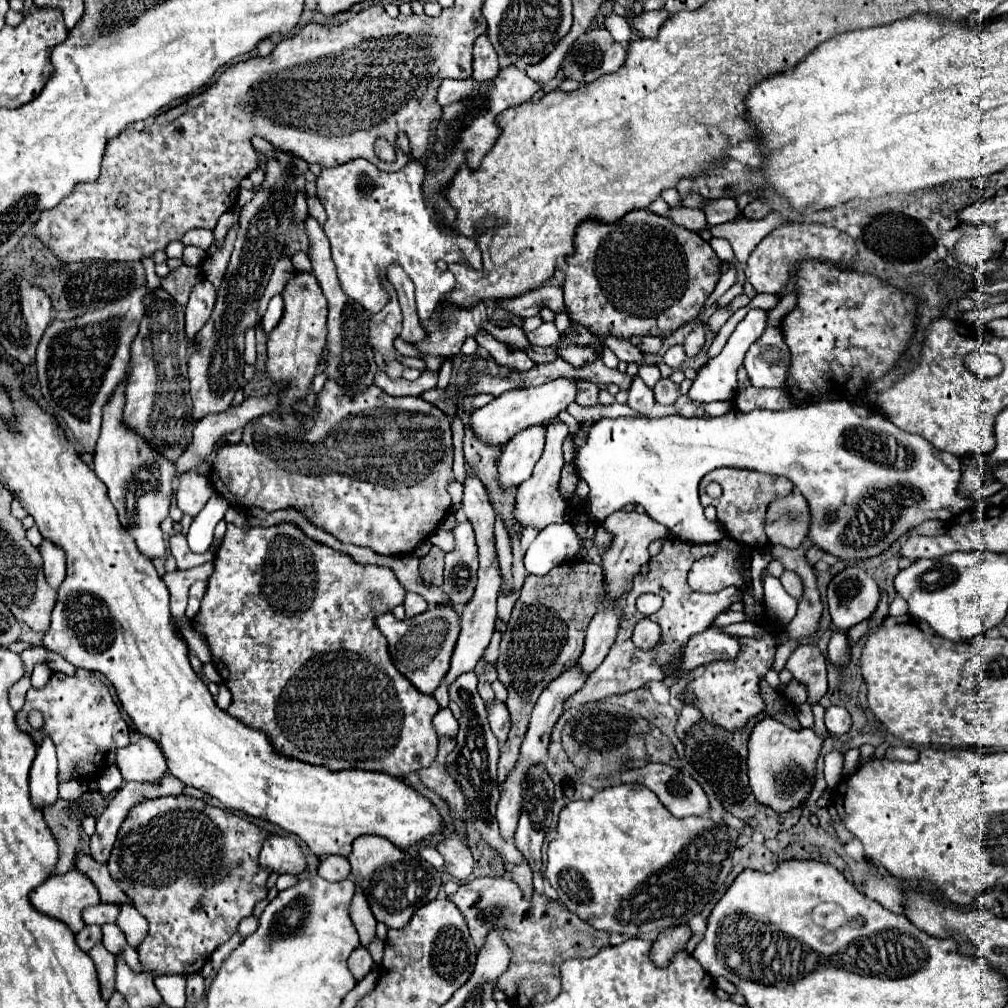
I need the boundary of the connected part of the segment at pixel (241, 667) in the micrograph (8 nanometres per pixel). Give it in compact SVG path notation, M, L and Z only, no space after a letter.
M227 524L225 538L215 554L215 570L207 582L207 592L201 602L201 608L191 620L193 628L207 640L211 650L211 660L221 674L225 686L233 694L233 702L227 708L227 712L239 720L243 720L249 726L255 726L257 730L265 732L273 746L289 756L297 758L301 762L327 766L331 770L347 770L347 768L363 768L363 770L375 770L383 772L395 778L401 778L409 772L419 772L423 766L429 766L435 760L437 754L437 732L433 728L433 716L439 712L439 704L433 696L419 694L407 678L401 678L397 668L393 666L387 650L387 640L375 626L375 618L395 606L399 606L405 600L405 588L397 580L395 572L391 568L383 566L361 566L353 562L351 556L341 554L325 544L319 544L311 538L307 538L297 526L293 524L279 524L271 528L237 528L233 524Z

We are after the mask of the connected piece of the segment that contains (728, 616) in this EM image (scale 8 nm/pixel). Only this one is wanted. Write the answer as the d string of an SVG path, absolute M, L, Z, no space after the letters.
M727 610L721 613L712 623L714 627L723 627L730 624L748 621L747 617L743 612L734 612L731 610Z

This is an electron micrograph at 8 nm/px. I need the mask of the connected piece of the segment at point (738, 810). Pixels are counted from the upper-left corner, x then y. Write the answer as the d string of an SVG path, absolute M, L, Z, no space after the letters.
M701 720L697 722L685 738L685 758L689 764L711 784L715 796L723 804L723 808L743 820L753 830L761 832L765 838L775 838L779 832L793 828L801 818L801 808L789 810L787 814L775 814L767 806L759 806L755 802L755 796L749 792L747 784L747 766L745 766L745 752L747 752L747 740L751 736L753 724L747 724L743 730L737 730L735 734L727 734L725 730L719 730L717 726L711 726L709 722Z

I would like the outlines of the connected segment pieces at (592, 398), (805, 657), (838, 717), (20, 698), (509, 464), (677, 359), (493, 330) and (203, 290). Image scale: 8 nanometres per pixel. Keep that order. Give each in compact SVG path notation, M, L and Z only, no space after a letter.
M579 382L575 402L581 404L581 406L593 406L593 404L597 404L597 394L599 394L599 388L595 384Z
M815 644L799 646L785 664L785 668L793 674L793 678L797 678L801 684L807 686L809 704L819 702L827 690L825 666L827 666L825 656L821 654L821 650Z
M829 706L825 710L825 724L827 724L827 730L835 736L843 736L849 732L851 728L851 716L845 708L841 706Z
M23 676L21 680L17 680L11 688L9 688L9 704L11 708L17 712L21 710L21 706L25 704L25 694L27 690L31 688L31 678L29 676Z
M531 426L519 432L501 452L499 468L497 468L497 482L501 490L509 490L525 482L535 462L541 458L545 442L545 426Z
M671 346L665 356L663 356L663 362L671 368L681 368L683 362L685 362L685 352L683 352L683 346Z
M490 321L484 323L484 330L505 344L514 344L518 349L525 349L530 345L523 330L515 325L504 328L493 325Z
M203 280L199 284L193 286L191 296L189 296L189 304L185 308L185 332L189 342L195 342L197 332L205 326L205 322L211 318L213 306L215 306L215 288Z

